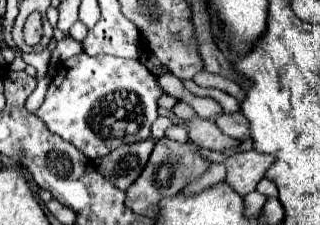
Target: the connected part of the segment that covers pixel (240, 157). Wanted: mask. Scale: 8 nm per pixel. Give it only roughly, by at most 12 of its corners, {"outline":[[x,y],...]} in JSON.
{"outline":[[200,149],[210,161],[228,167],[226,181],[248,195],[266,175],[274,157],[246,151],[224,157]]}

